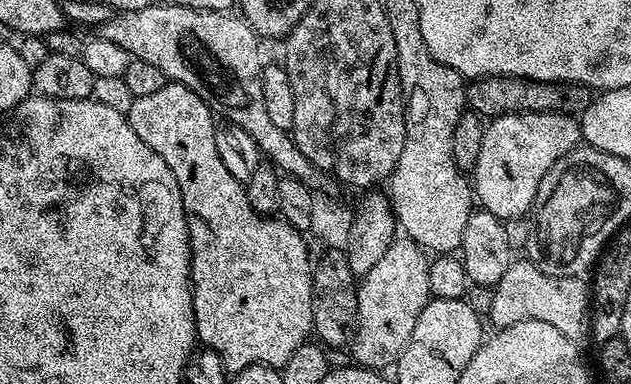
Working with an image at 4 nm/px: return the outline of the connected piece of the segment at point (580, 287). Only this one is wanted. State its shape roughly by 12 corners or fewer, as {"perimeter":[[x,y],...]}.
{"perimeter":[[514,261],[488,322],[547,321],[580,340],[591,291],[575,275]]}

